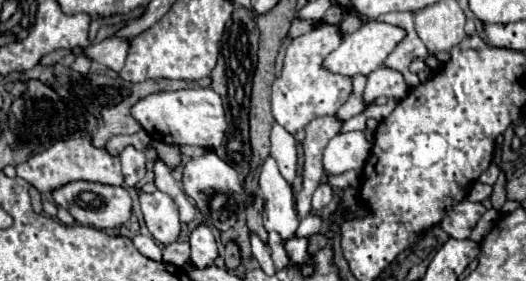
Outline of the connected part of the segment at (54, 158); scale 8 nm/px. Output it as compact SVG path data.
M70 137L68 141L58 141L50 149L30 157L26 163L20 163L16 167L16 171L18 171L18 177L26 179L40 193L50 193L70 181L80 181L80 179L96 181L96 183L104 183L104 185L124 185L118 157L110 155L106 149L96 149L88 137Z

